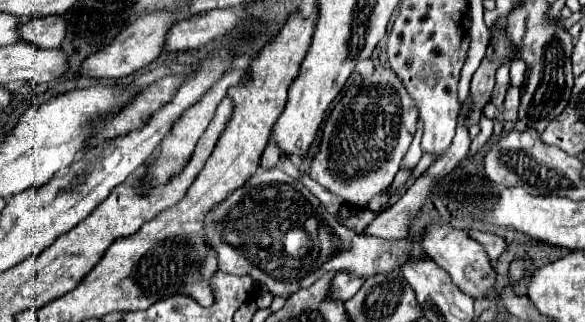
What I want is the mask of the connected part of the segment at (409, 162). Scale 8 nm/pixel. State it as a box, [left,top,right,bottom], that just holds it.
[400,127,423,169]

